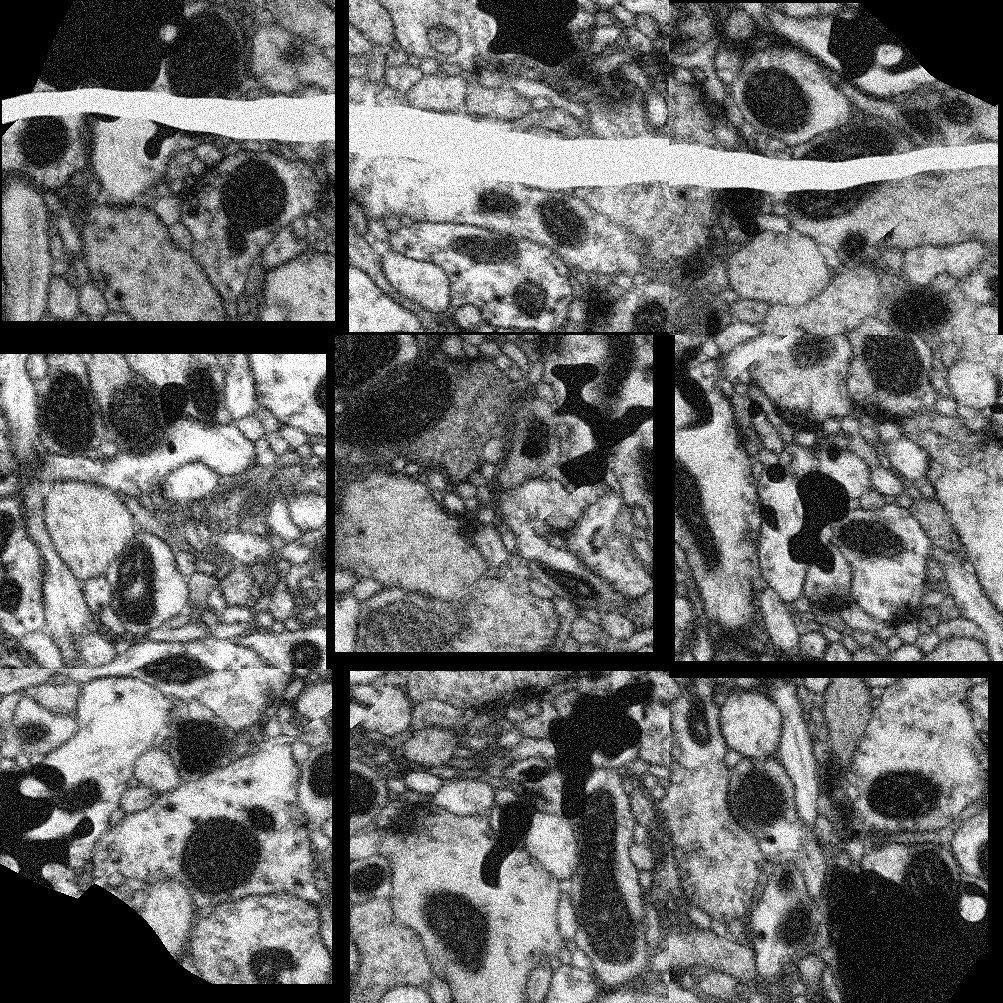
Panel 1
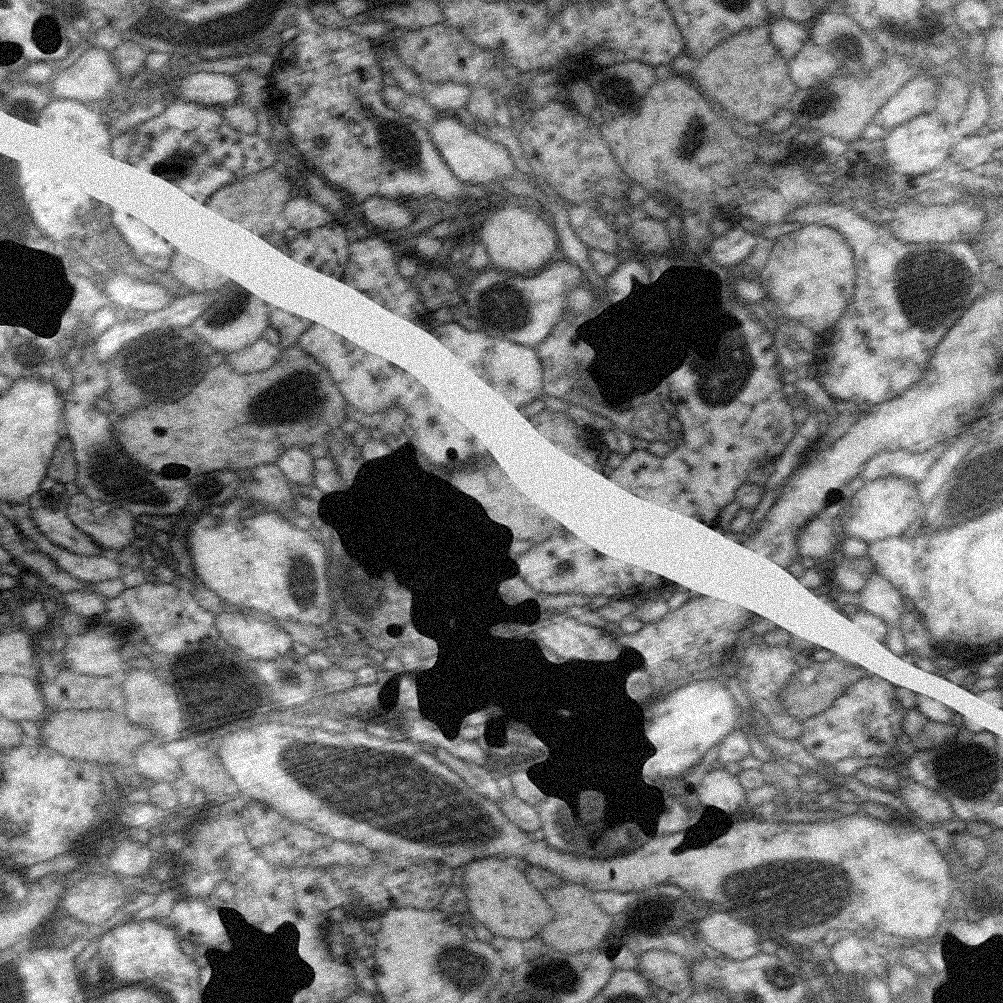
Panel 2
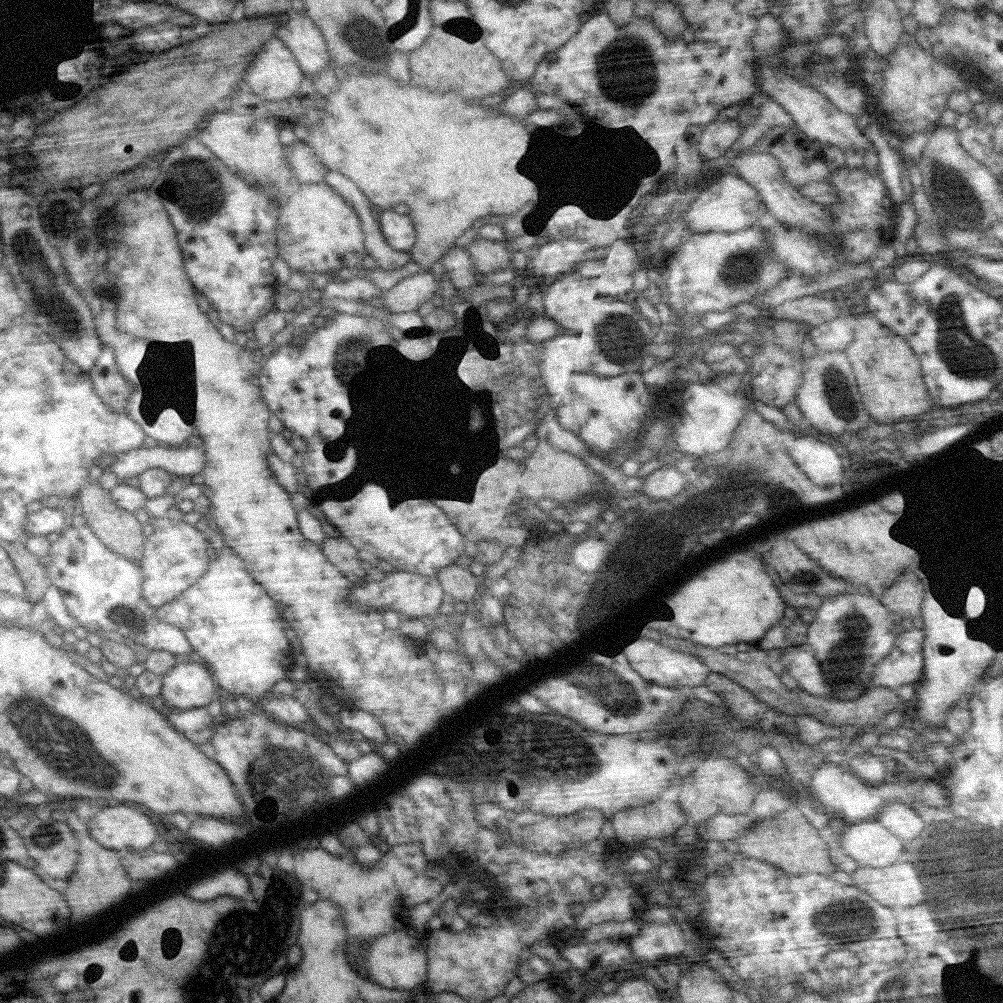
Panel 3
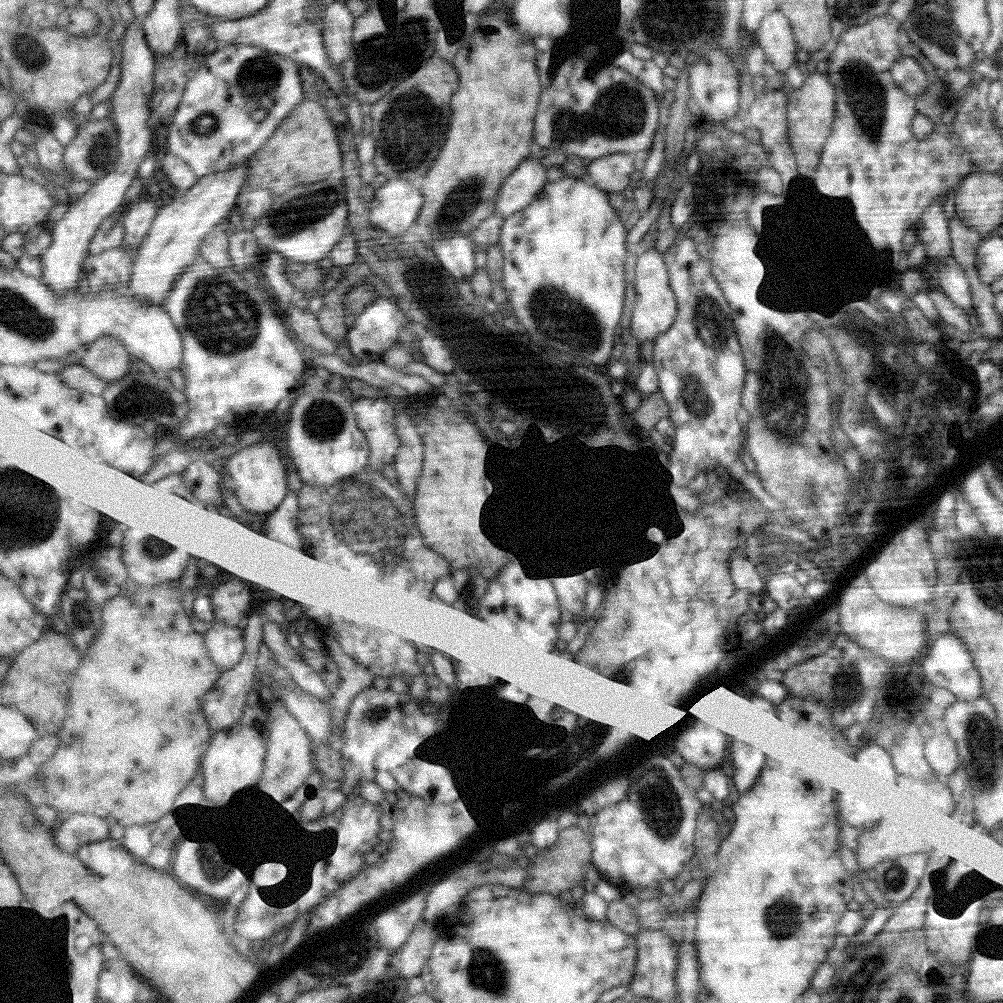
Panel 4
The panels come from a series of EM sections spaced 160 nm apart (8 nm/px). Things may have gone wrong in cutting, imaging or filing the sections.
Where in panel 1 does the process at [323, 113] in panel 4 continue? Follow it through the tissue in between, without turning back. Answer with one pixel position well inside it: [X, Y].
[91, 526]

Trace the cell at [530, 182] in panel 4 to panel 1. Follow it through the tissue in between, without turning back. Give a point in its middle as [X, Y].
[241, 398]

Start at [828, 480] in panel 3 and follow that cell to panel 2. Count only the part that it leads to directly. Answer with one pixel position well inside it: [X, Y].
[258, 357]

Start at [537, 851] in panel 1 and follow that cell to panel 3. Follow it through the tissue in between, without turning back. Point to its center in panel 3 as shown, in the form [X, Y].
[315, 231]

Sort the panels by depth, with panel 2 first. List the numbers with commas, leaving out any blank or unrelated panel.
2, 3, 4, 1

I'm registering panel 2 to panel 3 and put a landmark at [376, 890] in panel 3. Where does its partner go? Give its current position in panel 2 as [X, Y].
[421, 955]

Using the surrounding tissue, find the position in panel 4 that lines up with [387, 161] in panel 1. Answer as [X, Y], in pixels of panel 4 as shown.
[736, 198]

